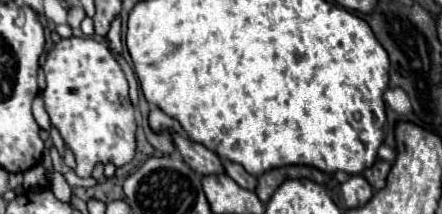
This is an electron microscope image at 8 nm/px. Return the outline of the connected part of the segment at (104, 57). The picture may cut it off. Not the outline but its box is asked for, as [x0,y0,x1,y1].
[43,36,137,178]

